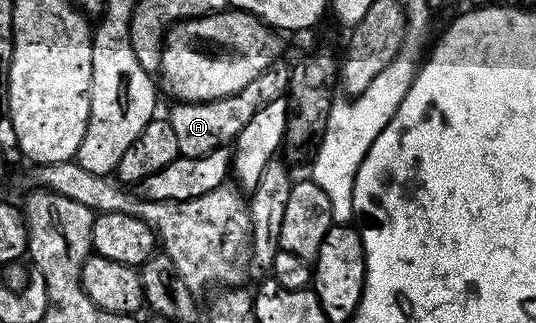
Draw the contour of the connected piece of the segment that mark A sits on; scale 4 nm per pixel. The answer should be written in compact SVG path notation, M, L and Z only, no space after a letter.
M274 65L261 72L255 81L251 81L239 93L229 95L225 99L215 101L177 101L174 107L167 112L171 129L175 129L175 141L179 145L179 156L190 159L203 157L215 149L232 144L237 134L255 117L257 110L267 101L284 96L289 85L290 68Z

